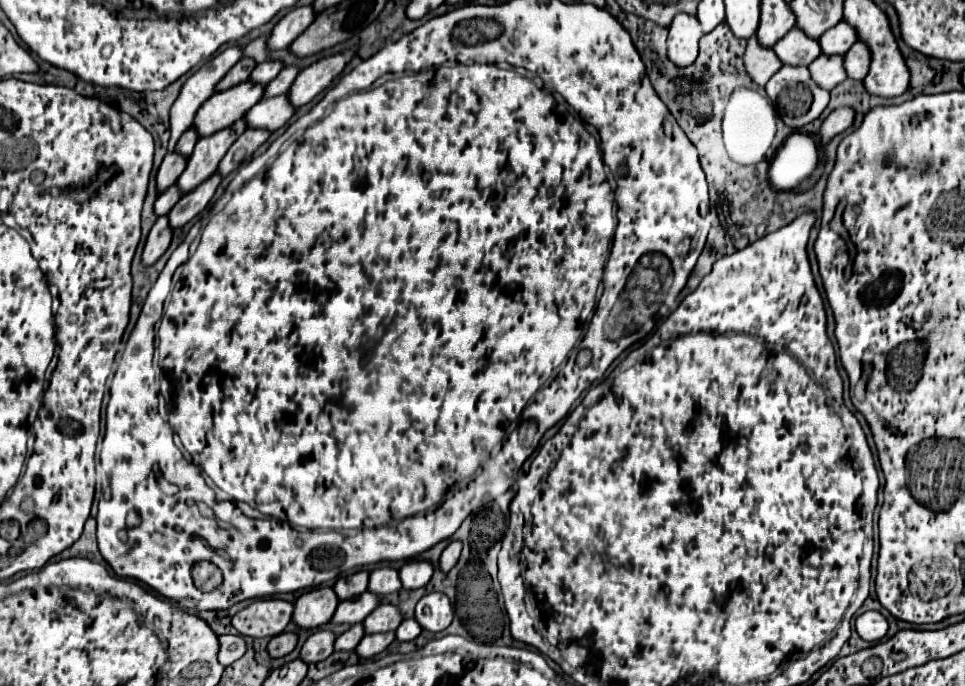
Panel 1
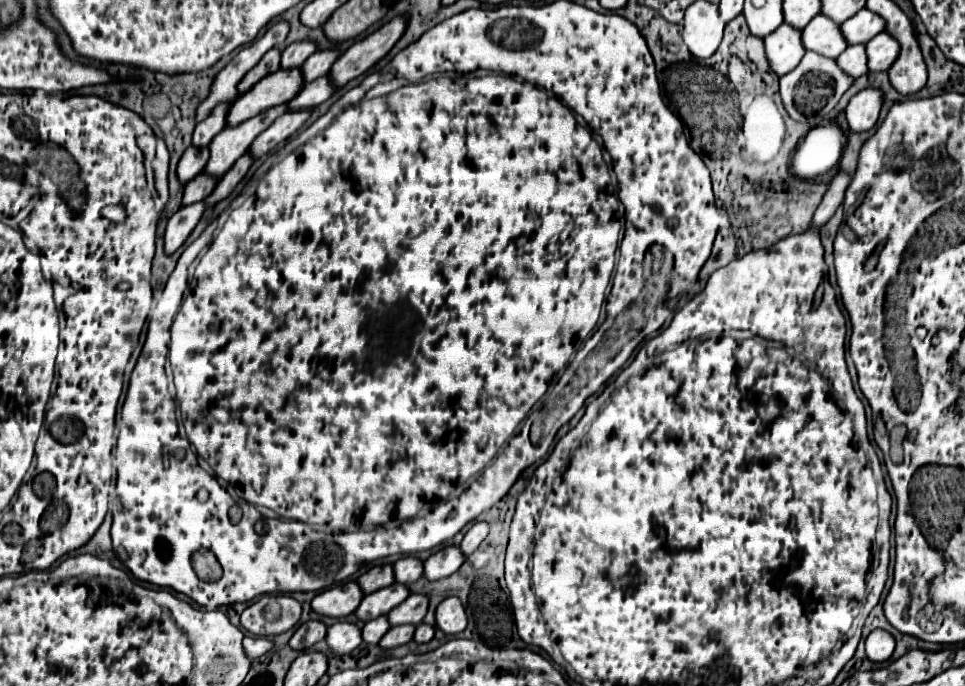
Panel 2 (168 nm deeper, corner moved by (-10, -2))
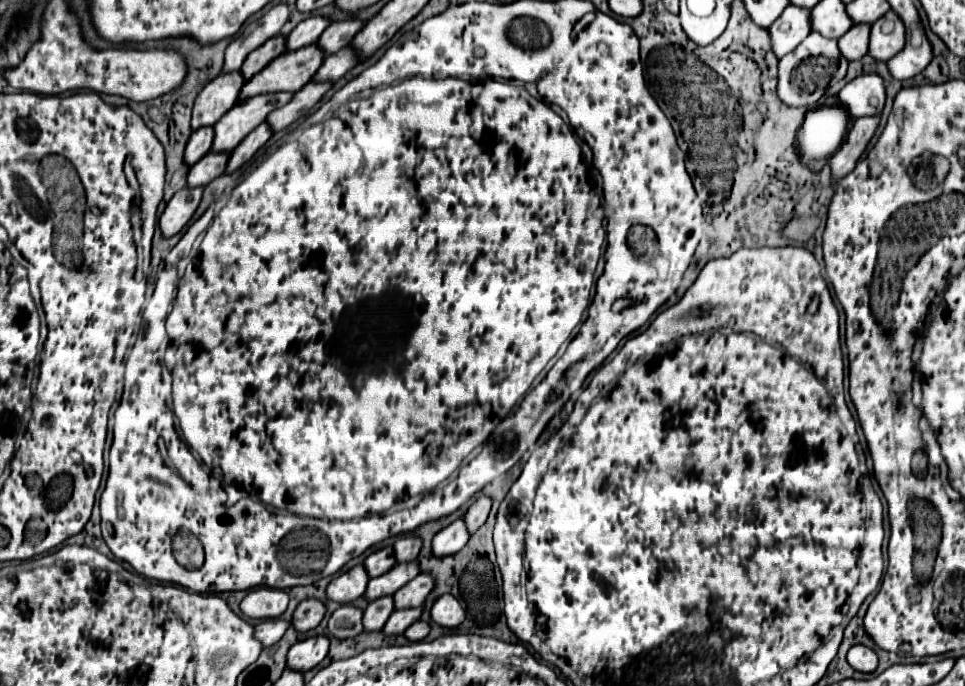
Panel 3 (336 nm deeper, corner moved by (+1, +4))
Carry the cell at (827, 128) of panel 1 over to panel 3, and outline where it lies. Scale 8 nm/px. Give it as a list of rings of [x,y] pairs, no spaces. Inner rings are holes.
[[[863,74],[845,84],[839,92],[839,104],[849,112],[853,120],[863,116],[875,116],[885,104],[885,86],[881,76]]]

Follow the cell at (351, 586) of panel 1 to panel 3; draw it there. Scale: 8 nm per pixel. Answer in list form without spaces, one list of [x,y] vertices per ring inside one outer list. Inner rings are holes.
[[[385,546],[373,554],[369,554],[365,558],[365,570],[371,578],[375,576],[383,576],[385,572],[389,572],[395,566],[395,556],[393,556],[393,548]]]

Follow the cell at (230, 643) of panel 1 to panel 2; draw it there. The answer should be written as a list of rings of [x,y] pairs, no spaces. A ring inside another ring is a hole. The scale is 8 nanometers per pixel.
[[[246,636],[244,638],[244,650],[250,658],[260,658],[268,650],[274,648],[274,642],[268,638],[258,638],[258,636]]]

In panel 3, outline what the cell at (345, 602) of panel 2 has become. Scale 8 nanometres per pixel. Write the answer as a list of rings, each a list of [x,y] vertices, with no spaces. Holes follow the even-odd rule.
[[[355,566],[347,572],[341,572],[337,578],[333,578],[327,586],[327,598],[337,604],[351,604],[353,600],[361,598],[367,588],[369,576],[363,566]]]

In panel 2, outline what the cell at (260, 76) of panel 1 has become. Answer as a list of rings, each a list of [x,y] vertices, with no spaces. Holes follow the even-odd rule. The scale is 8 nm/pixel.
[[[312,40],[294,42],[294,44],[286,46],[282,52],[282,68],[302,66],[308,60],[308,56],[312,56],[314,52],[316,52],[316,42],[312,42]]]

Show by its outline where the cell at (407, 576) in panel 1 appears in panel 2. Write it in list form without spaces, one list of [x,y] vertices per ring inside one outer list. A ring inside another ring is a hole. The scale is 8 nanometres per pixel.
[[[448,546],[432,554],[424,562],[424,576],[428,580],[440,580],[450,574],[454,574],[462,564],[466,562],[466,556],[462,554],[460,546]]]

